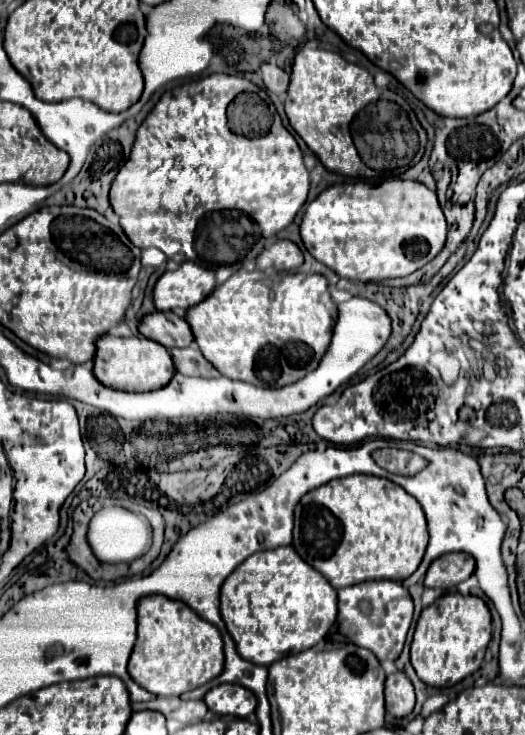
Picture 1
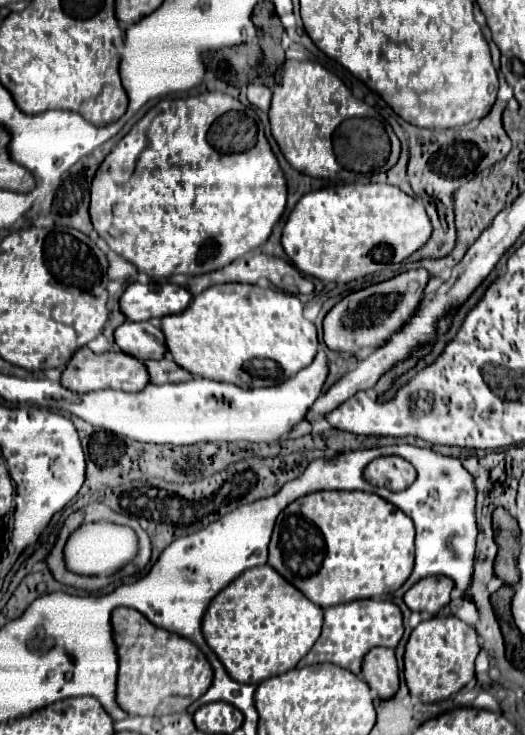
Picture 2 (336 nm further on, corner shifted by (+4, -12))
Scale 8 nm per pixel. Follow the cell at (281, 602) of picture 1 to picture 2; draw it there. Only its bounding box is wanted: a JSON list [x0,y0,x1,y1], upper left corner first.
[204,564,322,684]

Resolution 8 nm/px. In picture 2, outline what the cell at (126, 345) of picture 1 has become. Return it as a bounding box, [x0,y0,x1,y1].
[60,344,150,392]

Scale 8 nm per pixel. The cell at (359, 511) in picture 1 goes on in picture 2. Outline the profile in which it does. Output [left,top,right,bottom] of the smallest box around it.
[268,492,414,608]

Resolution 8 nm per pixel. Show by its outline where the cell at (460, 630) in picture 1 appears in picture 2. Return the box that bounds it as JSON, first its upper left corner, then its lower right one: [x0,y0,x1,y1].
[404,616,480,702]

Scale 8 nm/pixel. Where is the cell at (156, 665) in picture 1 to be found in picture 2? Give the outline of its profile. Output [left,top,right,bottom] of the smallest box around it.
[112,608,214,716]

